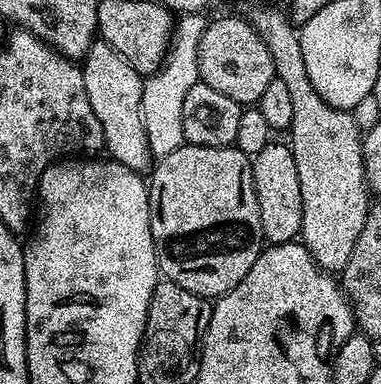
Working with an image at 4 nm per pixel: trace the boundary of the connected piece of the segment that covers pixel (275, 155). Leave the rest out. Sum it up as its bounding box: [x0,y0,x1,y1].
[251,141,301,244]

